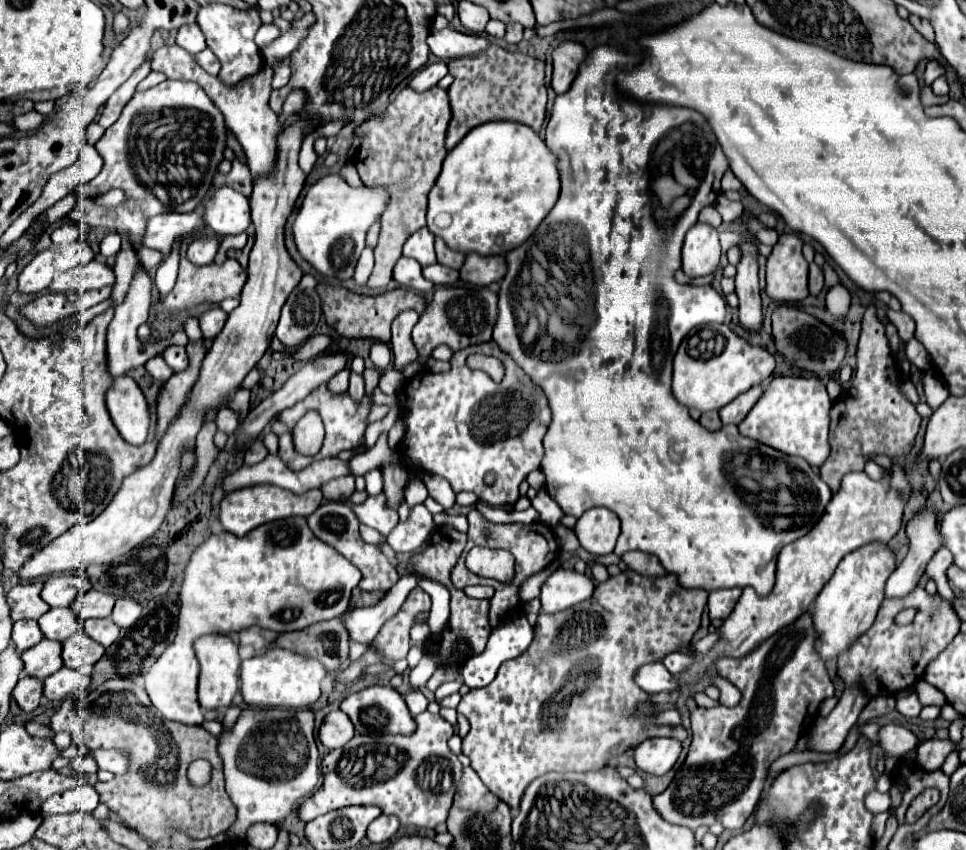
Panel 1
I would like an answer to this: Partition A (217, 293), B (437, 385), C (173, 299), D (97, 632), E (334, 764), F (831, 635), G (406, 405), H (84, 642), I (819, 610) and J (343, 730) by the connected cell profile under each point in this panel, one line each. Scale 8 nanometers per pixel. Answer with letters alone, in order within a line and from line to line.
A C
B G
D
E
F I
H
J

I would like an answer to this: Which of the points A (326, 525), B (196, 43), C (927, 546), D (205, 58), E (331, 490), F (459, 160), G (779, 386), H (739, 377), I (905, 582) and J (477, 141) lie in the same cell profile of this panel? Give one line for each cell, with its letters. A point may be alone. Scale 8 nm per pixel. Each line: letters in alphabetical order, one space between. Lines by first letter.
A
B
C I
D
E
F J
G
H

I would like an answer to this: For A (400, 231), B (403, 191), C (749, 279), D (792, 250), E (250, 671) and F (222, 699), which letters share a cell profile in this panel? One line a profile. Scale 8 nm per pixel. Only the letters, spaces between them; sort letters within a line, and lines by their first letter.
A B
C
D
E
F

